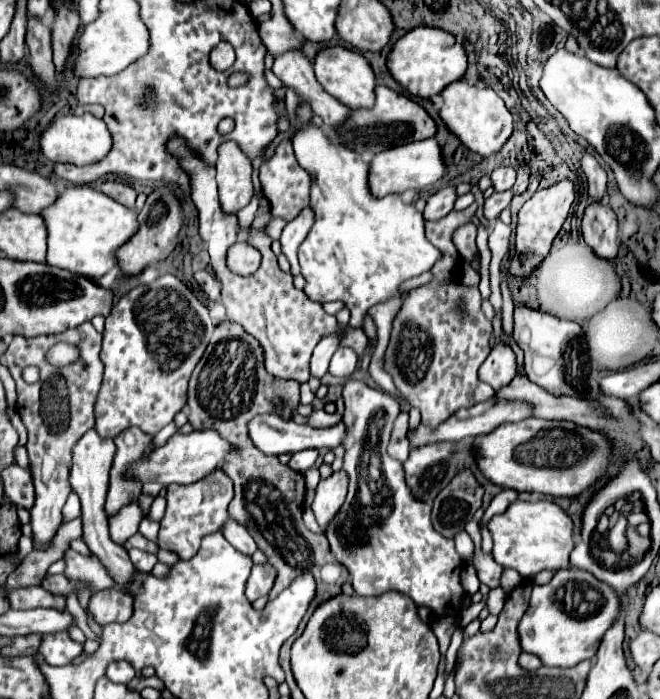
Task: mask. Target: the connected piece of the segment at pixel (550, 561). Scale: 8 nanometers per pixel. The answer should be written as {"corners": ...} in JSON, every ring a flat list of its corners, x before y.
{"corners":[[542,499,542,501,514,501,508,505,508,509,500,515,494,515,488,523,488,531,492,535,494,547,492,547,492,557,502,565,502,567,510,567,516,569,522,577,530,577,536,575,544,569,570,569,570,551,574,549,574,541,572,541,572,519,552,501]]}

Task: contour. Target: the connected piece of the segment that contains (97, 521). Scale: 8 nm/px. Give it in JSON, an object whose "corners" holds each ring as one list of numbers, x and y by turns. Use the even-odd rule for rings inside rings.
{"corners":[[90,429,74,447,74,457,72,457,72,469,70,469,70,485,78,493,82,501,82,525,84,525,84,543,90,547,90,551,98,557,98,561,118,579,118,583,126,583,130,575,134,575,136,567,132,565,128,551,120,545,116,545,110,535,108,535,108,517,104,513,104,501,106,501,106,491,108,491,108,473,114,461,116,445,112,439,100,437,94,429]]}

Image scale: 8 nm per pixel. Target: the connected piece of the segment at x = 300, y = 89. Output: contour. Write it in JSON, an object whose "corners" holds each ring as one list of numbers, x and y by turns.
{"corners":[[286,51,278,55,272,71,286,87,292,87,298,93,300,103,310,105,314,115,318,115,328,127,340,125,350,113,346,105,320,87,314,77,312,63,302,55,302,51]]}

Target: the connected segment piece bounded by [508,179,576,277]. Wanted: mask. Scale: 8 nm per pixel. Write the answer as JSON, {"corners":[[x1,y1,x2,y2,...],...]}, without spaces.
{"corners":[[564,179,548,189,536,191,530,201,524,203,524,207,518,213,518,229,516,229,516,251,510,259,510,273,512,275,530,275,536,265,542,263,542,259,548,255,550,245,558,231,562,229,562,223,568,217,568,209,572,201,576,199,576,187,570,179]]}

